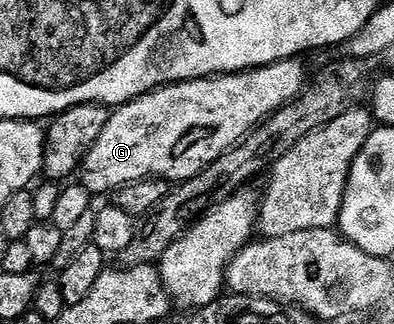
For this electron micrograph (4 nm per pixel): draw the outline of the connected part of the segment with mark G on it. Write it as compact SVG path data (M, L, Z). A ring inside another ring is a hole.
M301 59L277 61L273 65L264 65L258 69L247 69L244 73L222 73L216 77L200 77L194 81L176 81L174 85L163 85L159 89L150 89L142 97L136 97L134 101L128 101L126 105L116 106L109 114L107 127L103 127L99 139L95 139L95 147L91 147L91 151L86 155L84 161L81 162L79 170L80 184L85 186L85 190L90 195L97 195L97 193L109 195L112 194L113 190L122 189L123 186L129 185L132 181L144 181L153 178L170 183L180 183L191 179L195 175L199 175L199 171L203 171L211 163L215 163L215 159L219 159L219 155L223 155L228 149L235 148L237 142L245 138L252 129L257 128L262 121L265 121L275 111L282 109L284 105L290 105L301 94L307 85L303 62L304 60Z

